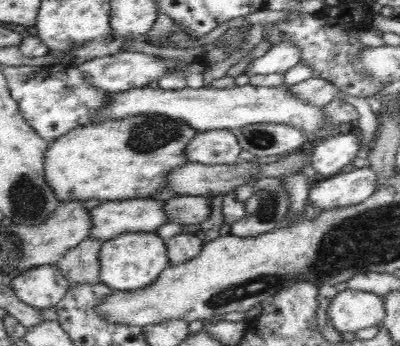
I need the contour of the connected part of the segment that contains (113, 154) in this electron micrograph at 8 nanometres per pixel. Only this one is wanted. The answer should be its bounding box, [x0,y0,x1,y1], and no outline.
[45,115,198,203]

